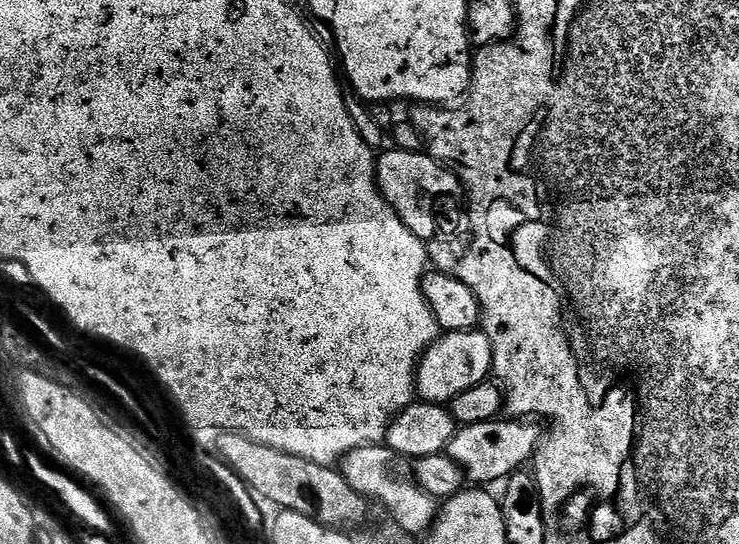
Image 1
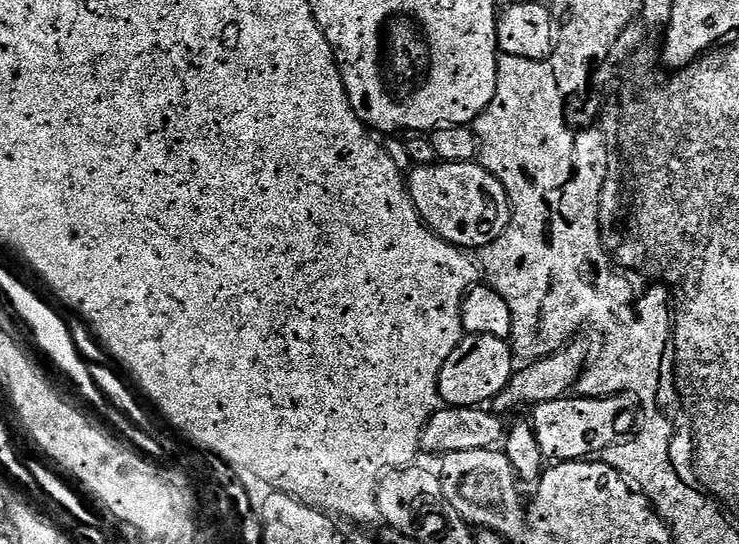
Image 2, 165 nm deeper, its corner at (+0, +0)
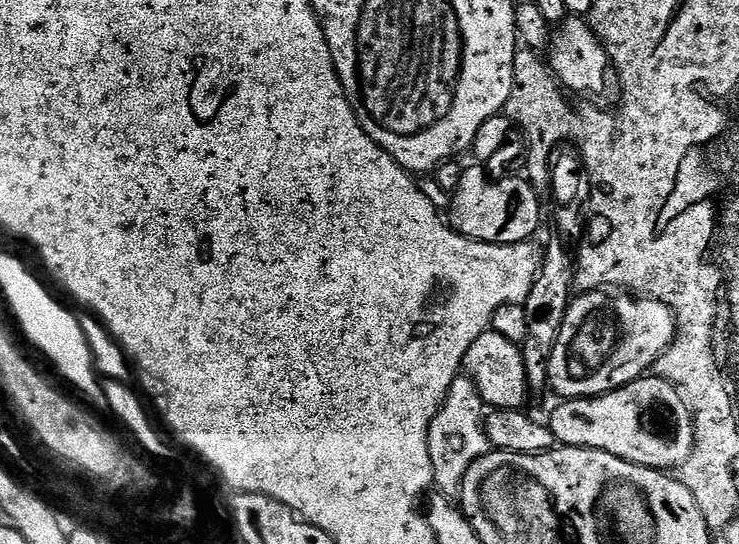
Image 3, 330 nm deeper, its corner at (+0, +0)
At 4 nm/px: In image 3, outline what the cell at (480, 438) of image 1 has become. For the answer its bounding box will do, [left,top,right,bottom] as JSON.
[552,374,696,470]

